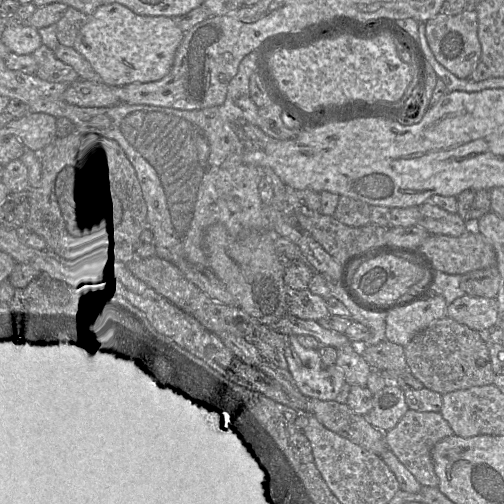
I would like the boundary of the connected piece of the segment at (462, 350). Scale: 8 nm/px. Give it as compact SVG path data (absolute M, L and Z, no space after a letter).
M447 316L435 320L417 333L404 346L404 354L408 371L425 388L441 395L474 386L490 385L496 375L492 369L486 335Z

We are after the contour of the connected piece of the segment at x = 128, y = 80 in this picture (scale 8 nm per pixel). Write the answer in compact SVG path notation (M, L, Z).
M111 3L100 6L89 15L73 48L91 64L101 82L110 87L122 87L165 77L172 68L183 36L184 32L171 17L140 16L122 4Z

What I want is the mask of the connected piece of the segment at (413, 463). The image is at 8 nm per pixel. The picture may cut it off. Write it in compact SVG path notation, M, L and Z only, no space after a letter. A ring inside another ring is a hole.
M408 409L394 428L384 432L388 448L422 486L428 487L438 486L431 457L432 448L440 440L451 435L454 435L453 430L439 412L420 412L411 409Z

